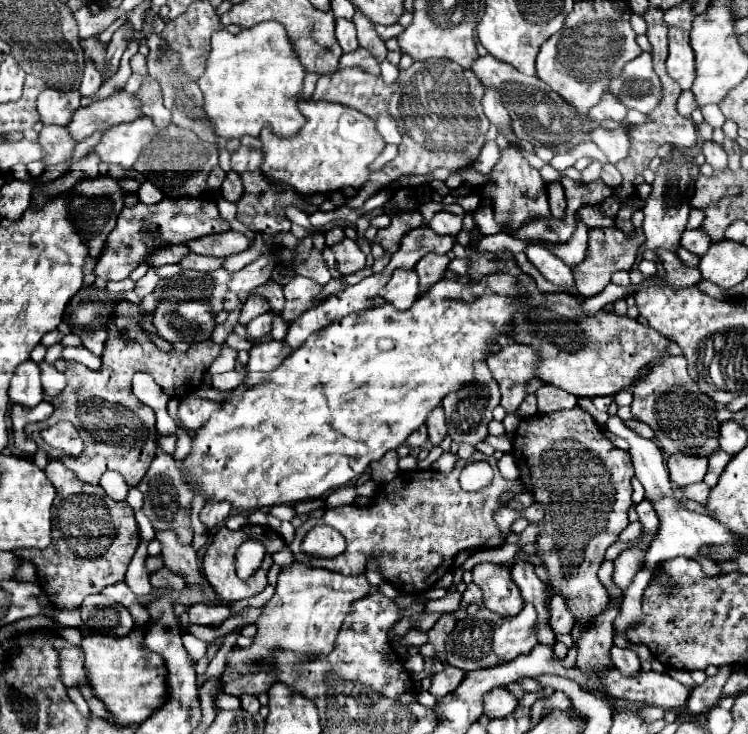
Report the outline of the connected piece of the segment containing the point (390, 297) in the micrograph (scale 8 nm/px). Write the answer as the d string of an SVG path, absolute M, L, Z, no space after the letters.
M396 269L380 293L382 299L392 303L400 311L410 309L418 295L418 275L414 269Z

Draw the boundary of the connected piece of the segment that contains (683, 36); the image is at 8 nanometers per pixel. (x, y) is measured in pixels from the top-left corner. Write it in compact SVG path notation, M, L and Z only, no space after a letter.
M670 27L668 39L670 39L670 55L666 59L668 75L672 79L676 79L682 89L690 89L694 83L694 77L696 77L694 51L690 47L690 35L688 35L688 31Z

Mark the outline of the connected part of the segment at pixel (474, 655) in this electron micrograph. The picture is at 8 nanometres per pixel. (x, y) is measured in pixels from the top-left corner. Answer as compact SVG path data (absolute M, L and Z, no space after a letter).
M524 603L522 611L516 617L500 617L498 613L492 613L482 607L476 615L456 623L448 641L448 663L452 667L470 671L470 669L484 669L490 665L506 663L522 653L530 653L530 649L538 645L536 621L538 621L538 613L532 603Z

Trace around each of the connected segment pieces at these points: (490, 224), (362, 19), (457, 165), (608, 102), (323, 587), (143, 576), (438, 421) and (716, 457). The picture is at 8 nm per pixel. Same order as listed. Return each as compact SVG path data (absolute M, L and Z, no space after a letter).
M478 207L472 215L474 215L474 225L480 229L482 235L494 235L506 229L494 221L494 213L490 207Z
M356 9L352 21L354 21L356 29L358 29L358 43L360 43L362 47L370 49L370 51L376 55L376 59L382 61L382 59L386 57L388 49L386 49L384 41L378 37L378 33L374 31L374 23L372 23L360 9Z
M430 59L414 61L408 69L400 69L398 79L390 85L384 83L382 75L372 75L362 67L346 67L332 75L322 75L312 99L342 103L372 119L378 119L380 113L390 113L394 117L402 143L398 145L396 159L376 173L380 181L390 181L402 175L426 175L440 167L458 171L472 165L478 159L490 125L480 105L482 95L484 85L480 85L470 69L462 69L454 61Z
M604 93L600 103L594 105L590 109L590 119L592 121L602 121L602 119L614 119L614 121L624 121L626 119L626 113L628 113L628 107L618 99L614 97L612 93Z
M298 563L282 567L276 593L272 601L262 607L262 615L256 621L258 635L254 643L248 649L234 649L234 653L228 653L226 663L238 669L238 673L250 673L256 671L258 661L268 659L274 649L292 649L302 659L314 653L330 653L352 603L366 597L368 591L370 583L364 575L340 575Z
M142 539L142 541L138 543L138 549L136 549L134 557L132 557L132 563L130 563L128 571L126 571L126 585L128 585L138 597L142 597L142 595L146 595L146 593L152 591L152 585L150 585L150 581L148 581L148 571L146 571L146 565L144 565L146 555L148 555L146 547L148 547L148 541Z
M442 407L434 409L434 413L430 413L430 421L426 421L426 427L428 427L428 441L432 445L440 445L442 439L448 435L448 427L444 421Z
M724 451L712 453L712 455L708 457L708 473L706 473L706 477L704 477L704 483L710 485L710 487L714 487L716 481L718 481L718 477L722 475L722 471L724 471L724 467L728 465L730 459L732 459L730 453L724 453Z

